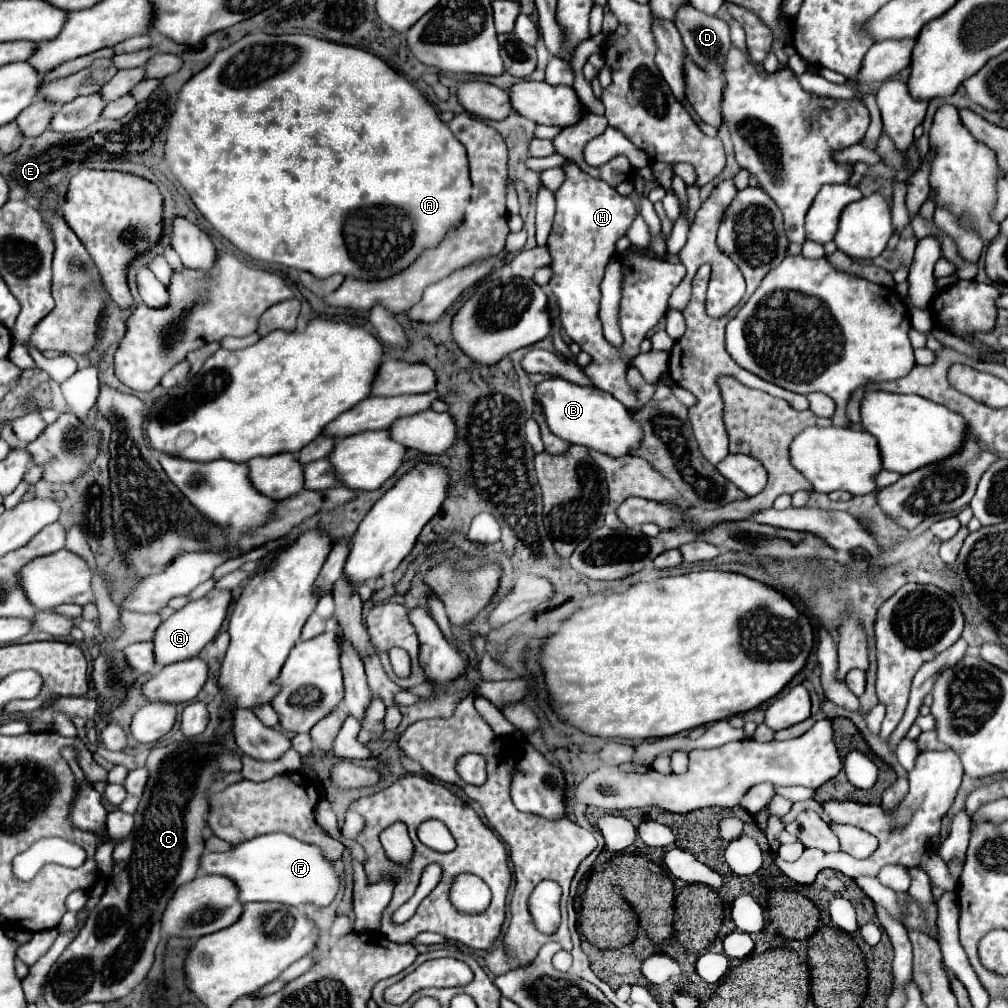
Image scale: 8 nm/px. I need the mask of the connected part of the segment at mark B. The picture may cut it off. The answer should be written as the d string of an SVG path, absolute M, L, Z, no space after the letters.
M560 377L536 385L536 399L542 403L546 423L554 435L584 447L592 447L610 457L630 455L642 445L642 427L634 415L610 393L596 387L582 387Z

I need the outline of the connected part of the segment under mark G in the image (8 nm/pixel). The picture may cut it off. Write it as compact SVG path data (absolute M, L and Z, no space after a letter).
M212 589L208 595L190 601L186 607L182 607L180 611L176 611L172 617L168 617L156 631L154 637L154 657L156 663L160 667L176 663L176 661L184 661L184 659L192 659L196 657L206 643L210 643L218 629L222 627L228 607L232 601L232 591L230 589Z

